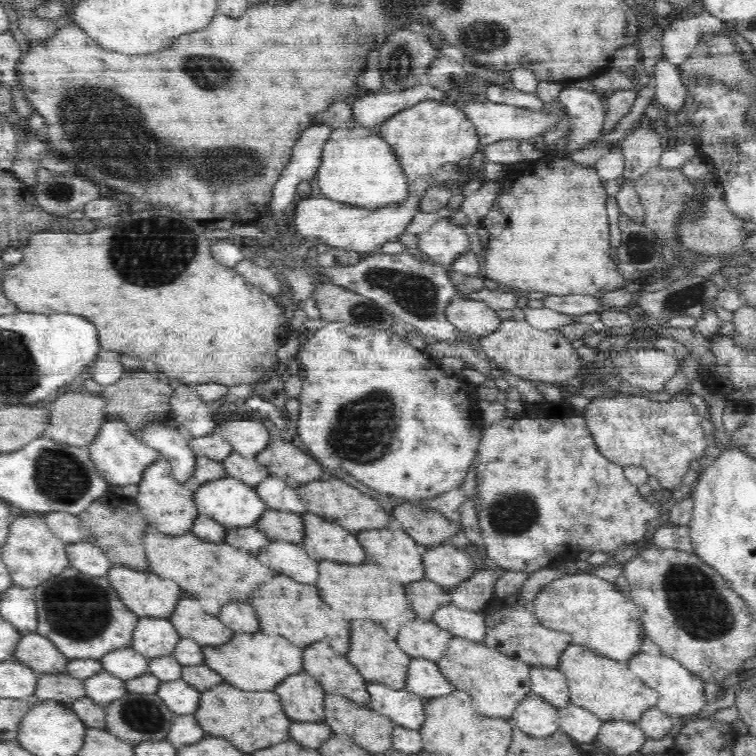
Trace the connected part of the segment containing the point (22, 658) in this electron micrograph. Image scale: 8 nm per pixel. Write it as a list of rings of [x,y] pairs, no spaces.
[[[36,632],[23,634],[12,659],[29,666],[38,674],[65,672],[70,660],[51,640]]]

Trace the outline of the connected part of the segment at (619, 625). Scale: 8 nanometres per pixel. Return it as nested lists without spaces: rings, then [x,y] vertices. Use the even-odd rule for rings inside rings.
[[[573,572],[553,580],[542,587],[533,603],[535,616],[542,625],[570,633],[572,643],[617,661],[627,661],[636,654],[640,640],[646,638],[639,622],[639,610],[625,591],[592,573]]]

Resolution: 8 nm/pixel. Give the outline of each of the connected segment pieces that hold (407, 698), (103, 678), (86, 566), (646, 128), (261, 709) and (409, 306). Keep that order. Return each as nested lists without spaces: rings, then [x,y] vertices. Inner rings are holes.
[[[380,682],[367,684],[370,702],[366,705],[378,714],[391,718],[396,725],[419,730],[424,724],[425,700],[408,689],[394,690]]]
[[[104,670],[83,681],[86,697],[91,698],[96,704],[105,706],[127,693],[126,681]]]
[[[88,542],[68,544],[66,553],[70,567],[90,576],[106,576],[112,568],[108,554]]]
[[[643,120],[620,141],[618,147],[624,155],[622,178],[635,181],[650,168],[658,165],[662,145],[660,135],[650,127],[650,120]]]
[[[228,684],[212,686],[202,692],[200,708],[194,716],[206,734],[222,736],[246,754],[288,740],[290,718],[286,718],[282,702],[274,692],[244,692]]]
[[[406,250],[397,254],[377,251],[363,254],[355,265],[344,267],[336,262],[331,267],[320,266],[319,273],[323,279],[330,279],[334,285],[367,296],[394,318],[418,328],[424,336],[430,336],[430,340],[460,342],[463,334],[460,335],[457,328],[445,317],[445,310],[456,293],[448,268],[429,260],[420,262]]]

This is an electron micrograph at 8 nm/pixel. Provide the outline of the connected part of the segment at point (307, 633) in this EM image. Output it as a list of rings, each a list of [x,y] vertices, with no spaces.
[[[276,576],[270,582],[259,586],[260,596],[250,598],[248,602],[258,614],[259,630],[266,634],[280,634],[296,646],[306,646],[318,640],[326,640],[336,654],[346,654],[350,648],[350,626],[342,614],[330,610],[318,596],[318,588],[314,584],[300,584],[288,576]]]

